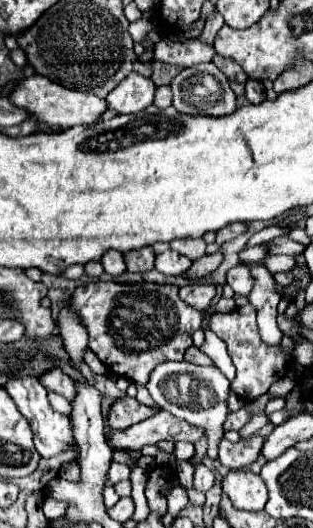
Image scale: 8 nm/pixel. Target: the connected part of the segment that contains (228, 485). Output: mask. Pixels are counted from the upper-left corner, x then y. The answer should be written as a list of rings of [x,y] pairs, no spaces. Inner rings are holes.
[[[235,469],[229,471],[221,481],[223,493],[231,499],[235,509],[259,511],[267,503],[267,487],[259,475],[251,473],[249,469]]]

